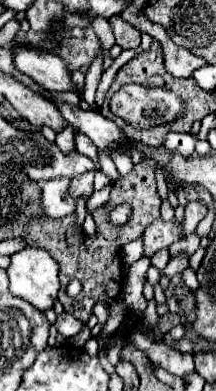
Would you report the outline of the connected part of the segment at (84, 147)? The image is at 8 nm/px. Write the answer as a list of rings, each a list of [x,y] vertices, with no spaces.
[[[80,133],[74,135],[74,141],[76,141],[78,153],[90,157],[90,159],[96,163],[96,167],[100,167],[100,165],[98,165],[98,149],[94,147],[94,143],[90,143],[90,139],[86,139],[86,135],[80,135]]]

